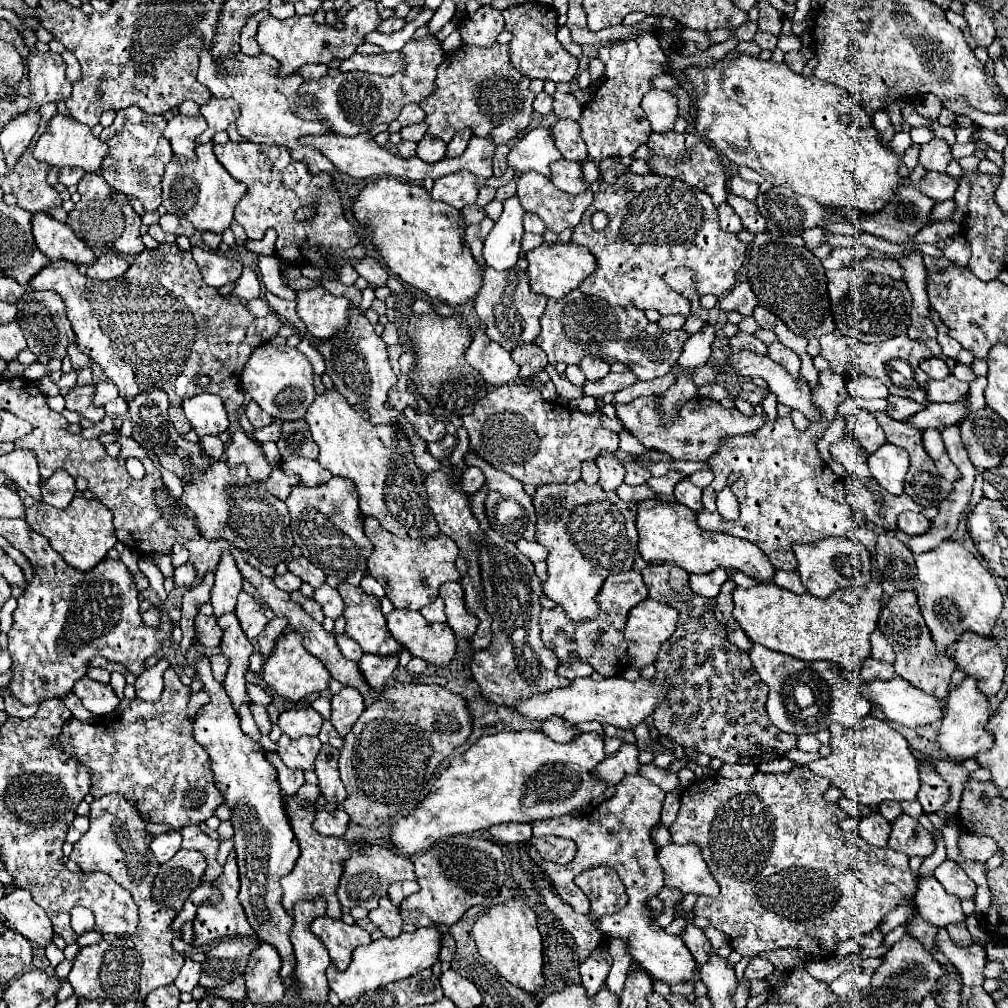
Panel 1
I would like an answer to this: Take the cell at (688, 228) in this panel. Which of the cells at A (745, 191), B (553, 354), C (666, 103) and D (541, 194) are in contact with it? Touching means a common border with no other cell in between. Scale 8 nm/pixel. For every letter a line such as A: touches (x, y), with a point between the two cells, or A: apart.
A: apart
B: touches (607, 301)
C: apart
D: touches (584, 211)

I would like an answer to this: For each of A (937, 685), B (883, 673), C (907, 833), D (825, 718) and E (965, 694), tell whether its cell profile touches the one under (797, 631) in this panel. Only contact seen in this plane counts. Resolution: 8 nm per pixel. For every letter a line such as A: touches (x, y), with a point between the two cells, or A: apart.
A: touches (878, 616)
B: touches (862, 663)
C: apart
D: touches (796, 657)
E: apart

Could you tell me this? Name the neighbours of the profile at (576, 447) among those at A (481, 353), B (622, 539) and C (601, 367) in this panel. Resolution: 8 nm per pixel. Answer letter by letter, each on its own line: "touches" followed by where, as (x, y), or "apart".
A: touches (503, 385)
B: touches (558, 484)
C: apart

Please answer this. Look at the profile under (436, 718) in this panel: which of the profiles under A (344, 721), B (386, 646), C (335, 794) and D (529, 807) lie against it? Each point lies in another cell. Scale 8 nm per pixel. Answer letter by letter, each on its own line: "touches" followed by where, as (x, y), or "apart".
A: touches (356, 721)
B: apart
C: touches (341, 779)
D: touches (414, 806)

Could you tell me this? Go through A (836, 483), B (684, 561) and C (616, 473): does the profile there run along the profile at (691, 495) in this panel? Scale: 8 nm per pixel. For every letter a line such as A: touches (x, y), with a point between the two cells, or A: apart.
A: touches (701, 502)
B: touches (685, 506)
C: apart

